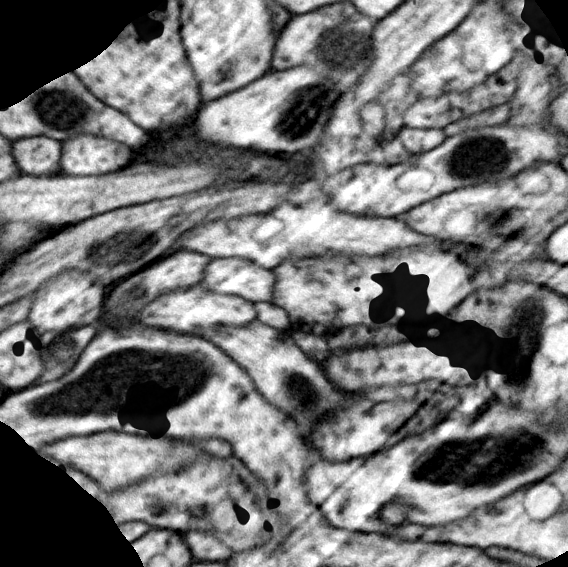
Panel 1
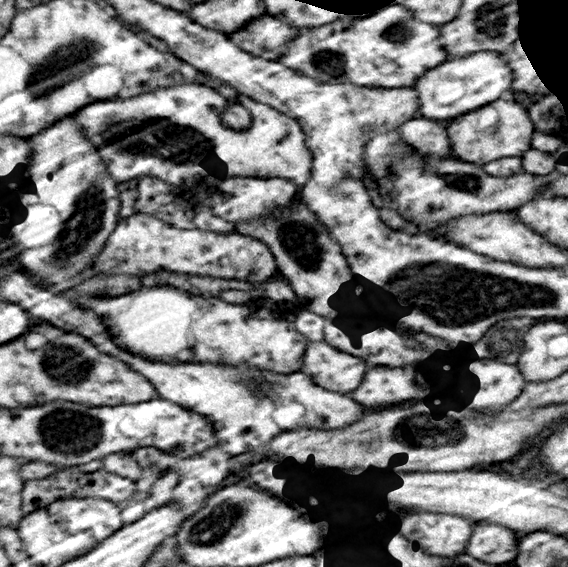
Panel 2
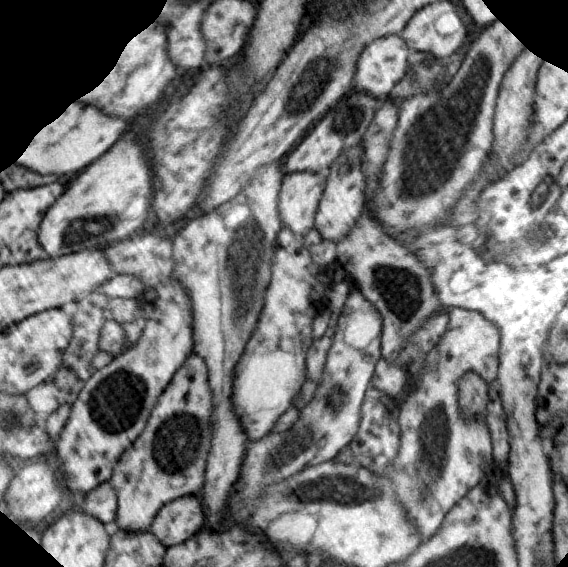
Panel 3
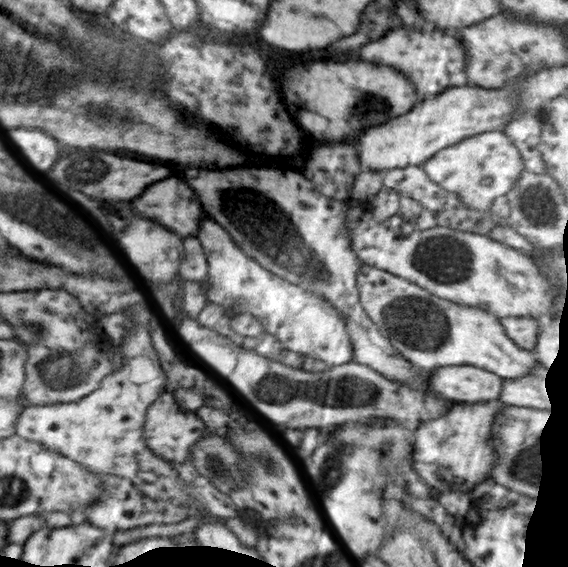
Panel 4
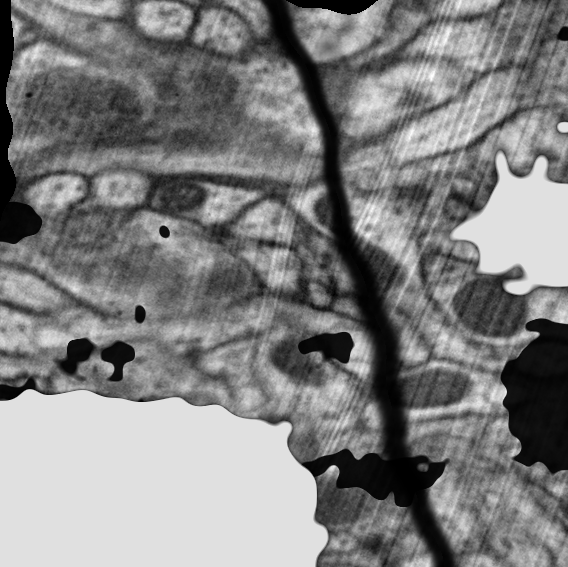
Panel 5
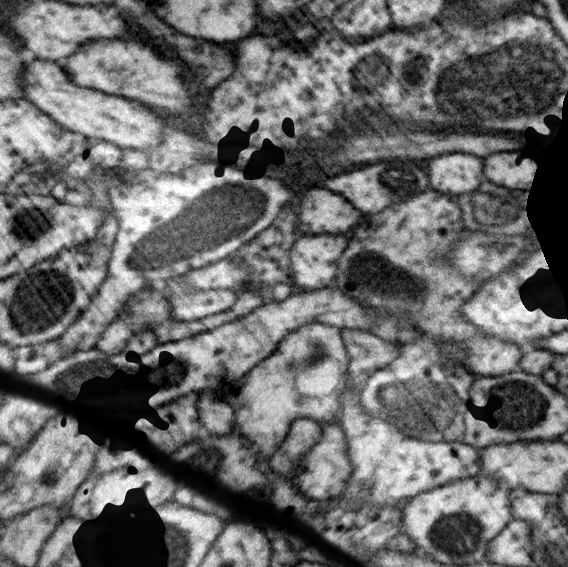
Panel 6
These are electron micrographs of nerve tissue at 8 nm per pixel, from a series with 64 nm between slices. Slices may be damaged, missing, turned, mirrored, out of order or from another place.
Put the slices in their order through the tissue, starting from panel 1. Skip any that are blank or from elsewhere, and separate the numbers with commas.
1, 2, 3, 4, 5, 6

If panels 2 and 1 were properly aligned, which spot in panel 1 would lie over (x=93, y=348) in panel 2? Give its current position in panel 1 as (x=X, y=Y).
(x=476, y=244)

